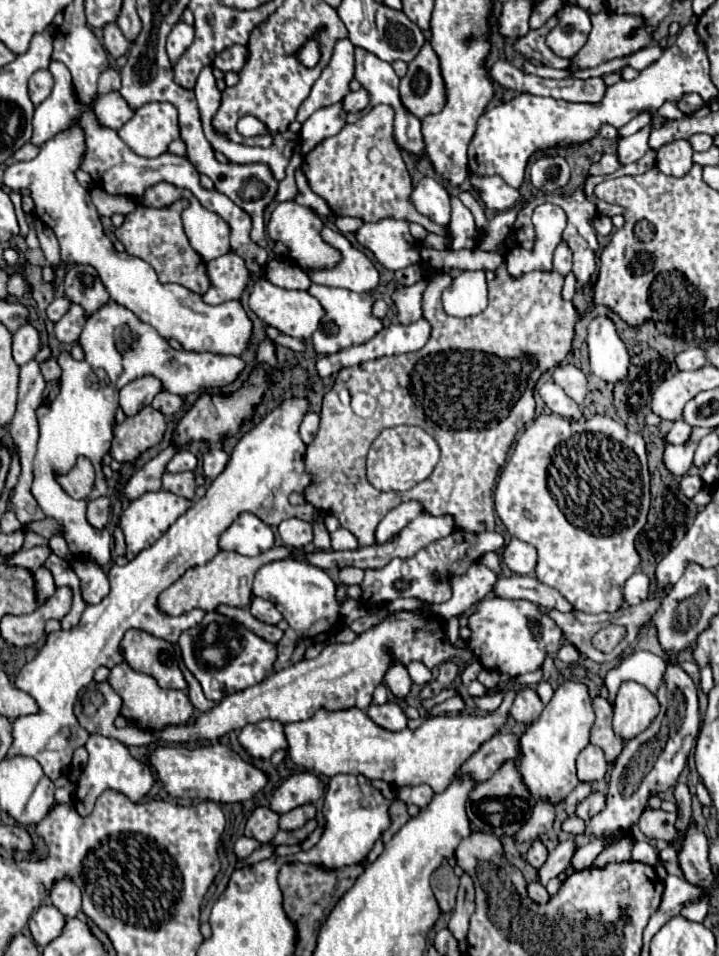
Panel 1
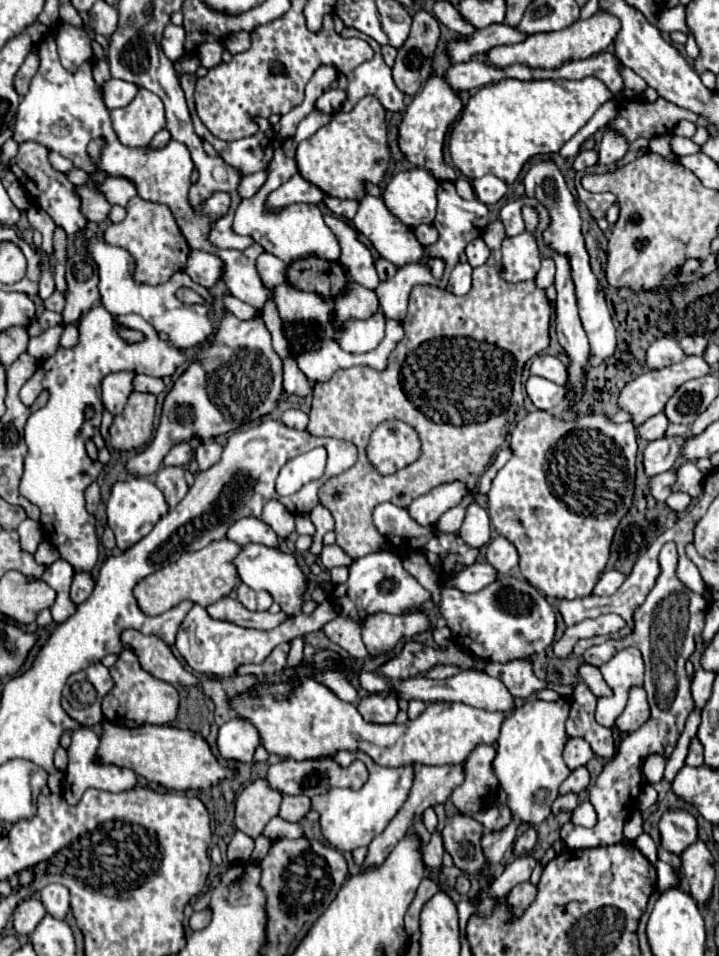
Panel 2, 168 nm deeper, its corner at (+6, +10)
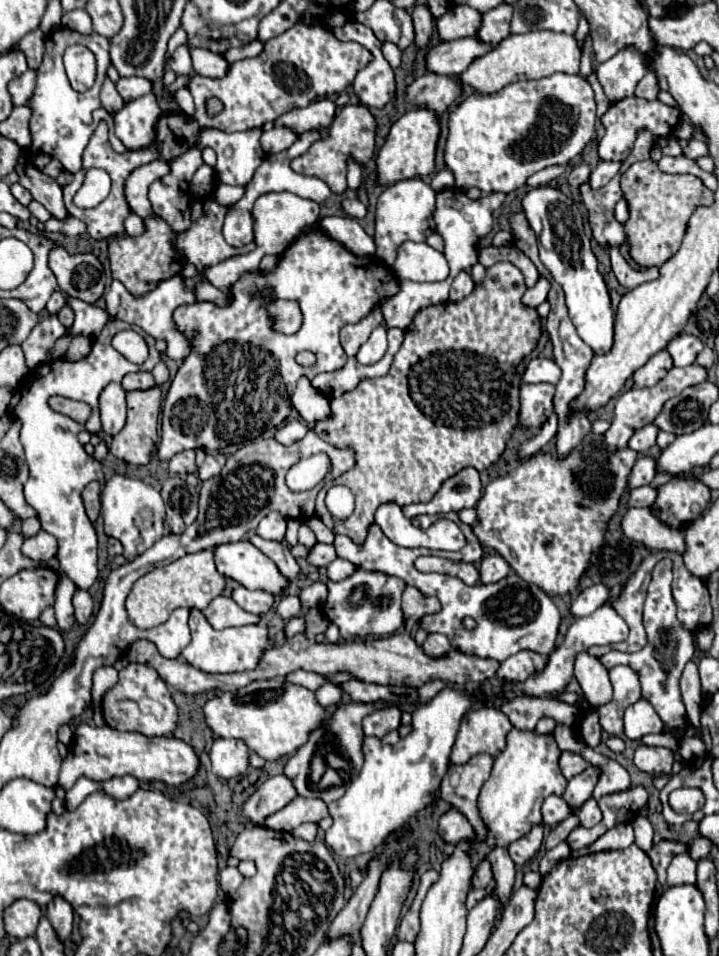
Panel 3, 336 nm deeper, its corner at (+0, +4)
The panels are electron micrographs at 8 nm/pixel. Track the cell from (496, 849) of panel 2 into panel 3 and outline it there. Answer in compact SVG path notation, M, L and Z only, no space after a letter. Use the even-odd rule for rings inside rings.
M483 859L473 875L473 887L489 887L489 883L493 883L493 871L491 871L491 863Z

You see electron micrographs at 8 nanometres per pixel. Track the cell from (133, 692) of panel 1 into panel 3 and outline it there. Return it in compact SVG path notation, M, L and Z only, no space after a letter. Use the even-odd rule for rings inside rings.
M129 663L119 671L119 681L103 697L105 723L117 731L137 731L147 737L163 737L177 727L177 705L165 681L147 665Z

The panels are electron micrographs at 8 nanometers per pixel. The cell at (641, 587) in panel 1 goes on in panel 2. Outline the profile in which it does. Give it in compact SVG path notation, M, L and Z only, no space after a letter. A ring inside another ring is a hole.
M615 569L613 571L605 571L599 577L597 585L593 587L593 593L591 595L611 595L611 593L615 593L619 589L619 585L623 583L623 577L627 577L627 575L615 571Z

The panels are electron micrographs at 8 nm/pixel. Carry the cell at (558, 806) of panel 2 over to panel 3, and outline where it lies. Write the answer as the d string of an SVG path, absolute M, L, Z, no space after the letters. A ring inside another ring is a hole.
M551 795L551 797L545 799L545 803L541 807L541 813L543 813L543 823L547 823L547 825L557 825L571 815L565 799L557 797L557 795Z

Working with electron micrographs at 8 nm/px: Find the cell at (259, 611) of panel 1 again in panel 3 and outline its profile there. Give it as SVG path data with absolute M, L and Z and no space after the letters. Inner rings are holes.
M241 585L233 589L233 601L239 607L243 607L245 611L255 613L255 615L263 615L263 613L271 611L271 607L275 603L273 595L269 595L265 591L249 591L249 589L241 587Z

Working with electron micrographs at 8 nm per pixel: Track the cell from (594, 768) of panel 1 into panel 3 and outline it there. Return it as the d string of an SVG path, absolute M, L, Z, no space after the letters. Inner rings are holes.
M565 751L565 753L561 755L559 765L561 765L561 771L563 771L563 775L565 775L567 779L579 775L579 773L585 771L585 767L587 767L587 763L581 759L581 755L571 753L571 751Z

